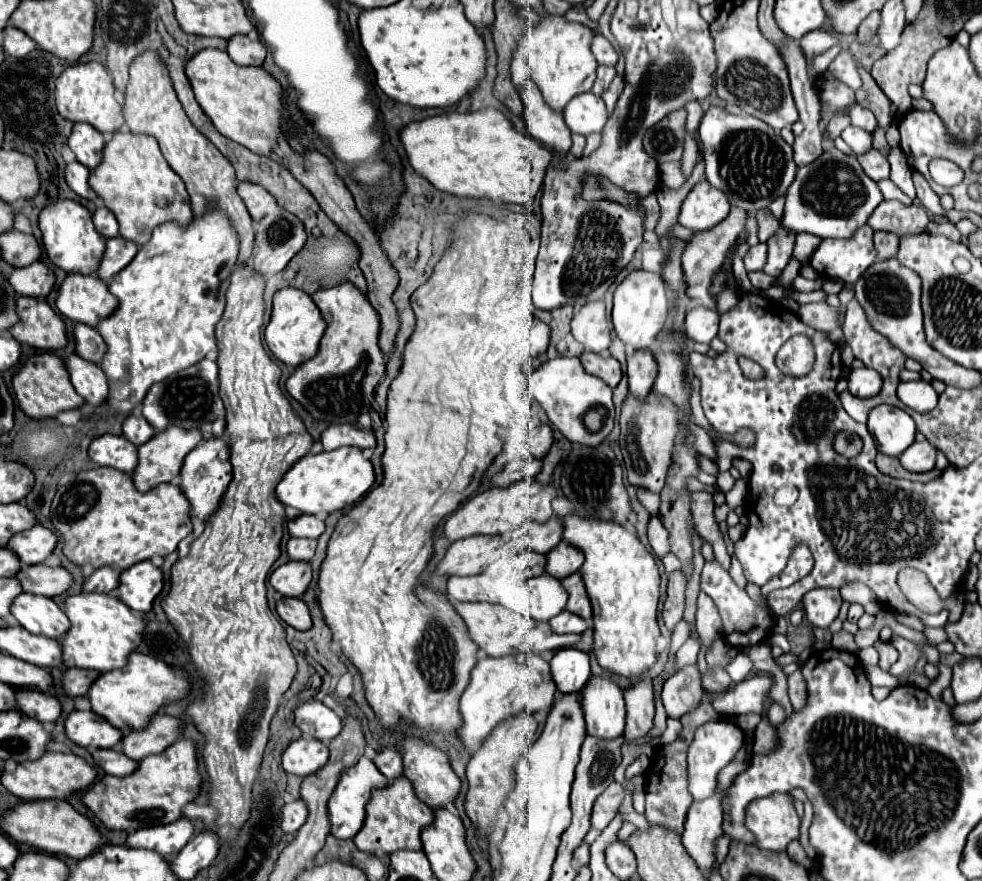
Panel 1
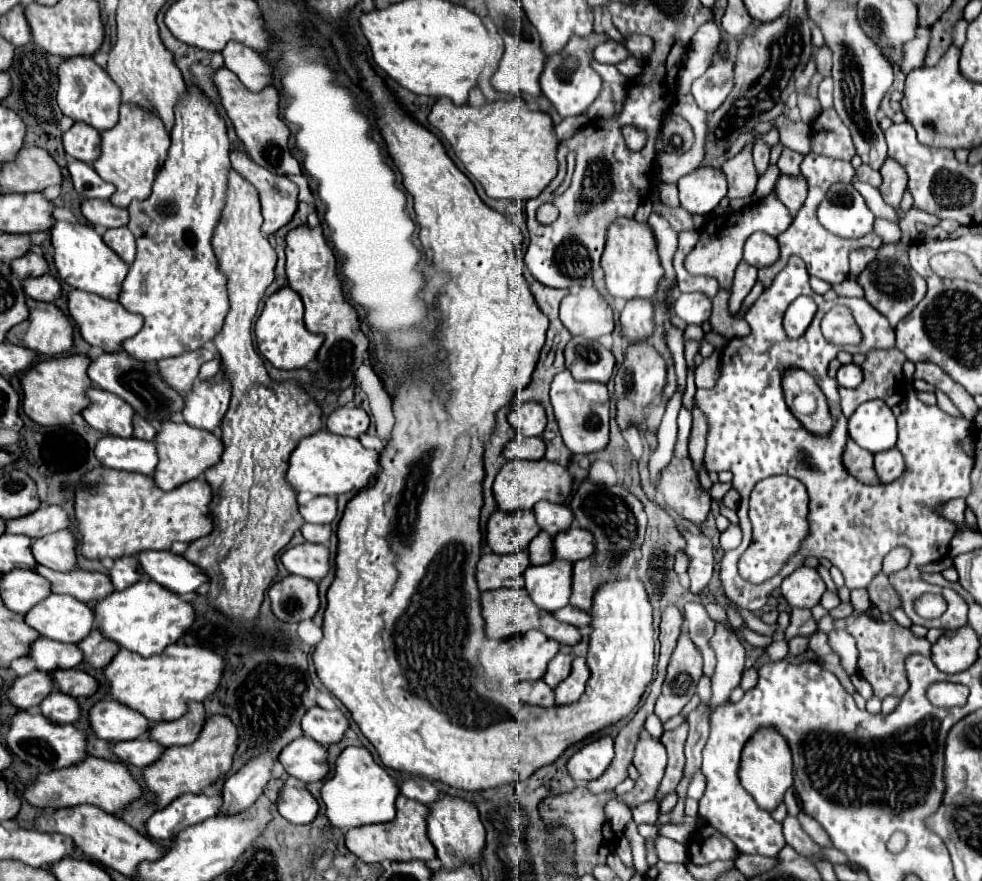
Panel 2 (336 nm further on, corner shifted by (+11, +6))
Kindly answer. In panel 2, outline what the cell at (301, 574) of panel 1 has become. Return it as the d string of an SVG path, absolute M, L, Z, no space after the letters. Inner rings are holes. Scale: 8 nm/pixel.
M305 542L295 548L289 548L281 556L281 562L291 574L297 574L315 582L319 582L331 570L329 548L323 544Z

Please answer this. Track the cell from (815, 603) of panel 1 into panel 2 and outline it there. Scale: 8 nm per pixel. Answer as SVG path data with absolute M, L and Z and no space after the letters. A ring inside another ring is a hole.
M809 566L797 568L781 582L783 596L787 596L787 602L795 608L813 608L815 604L819 604L825 590L827 588L819 572Z

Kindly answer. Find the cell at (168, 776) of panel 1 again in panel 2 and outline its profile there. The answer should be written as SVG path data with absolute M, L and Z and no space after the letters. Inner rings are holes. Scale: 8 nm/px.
M227 716L207 718L197 742L187 746L167 748L165 754L155 764L143 770L147 788L157 796L157 806L163 808L183 794L199 794L203 788L211 786L219 778L225 778L225 774L233 766L233 756L237 752L237 746L239 746L239 732Z

